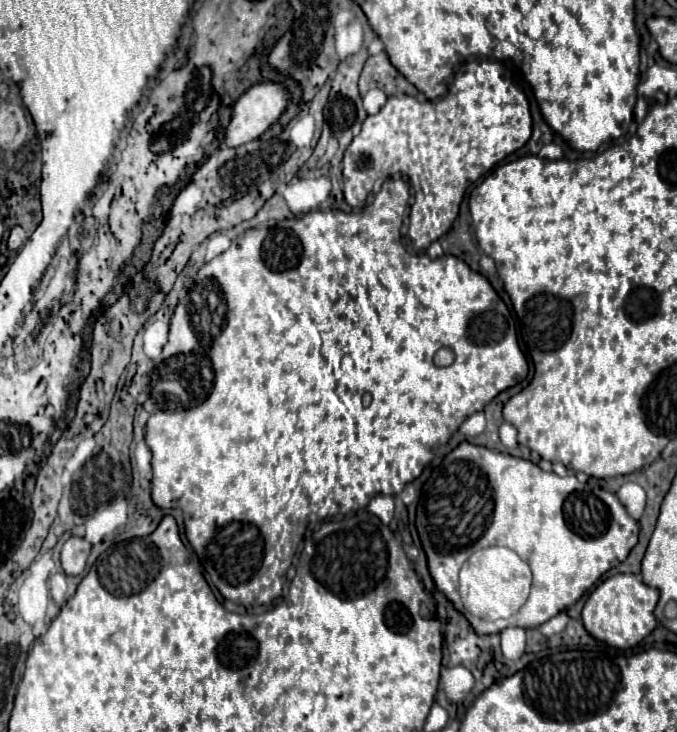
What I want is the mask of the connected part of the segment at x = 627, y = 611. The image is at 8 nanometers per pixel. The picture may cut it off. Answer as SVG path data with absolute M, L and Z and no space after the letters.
M616 573L608 579L604 579L594 593L590 593L584 609L582 609L582 621L586 631L612 647L628 649L638 645L646 635L650 635L656 627L654 619L654 607L658 603L658 591L648 587L640 577L630 573Z

